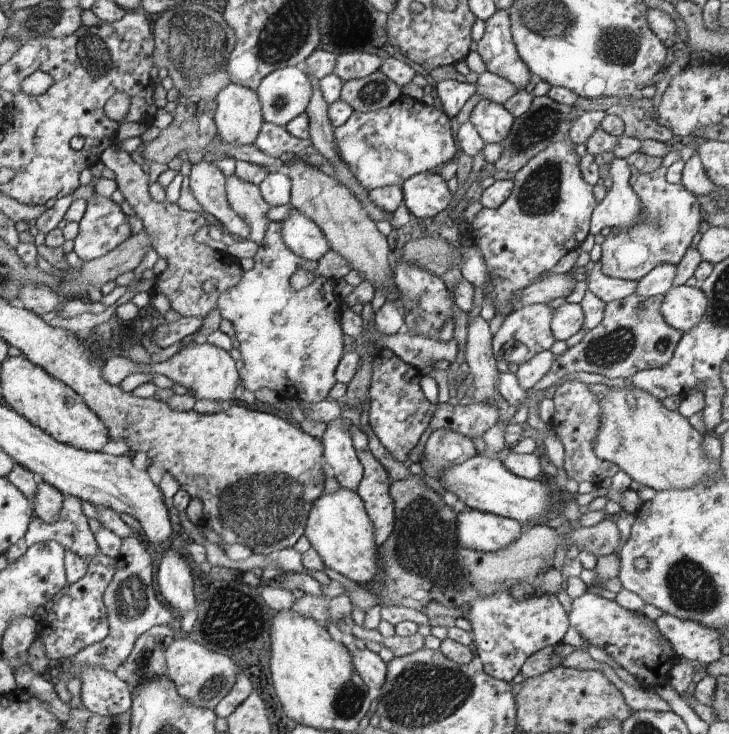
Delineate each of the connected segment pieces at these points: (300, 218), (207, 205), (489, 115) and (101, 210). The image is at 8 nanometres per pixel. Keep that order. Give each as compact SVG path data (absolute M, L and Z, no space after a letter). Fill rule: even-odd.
M292 208L290 216L280 224L283 224L283 240L296 256L319 261L330 251L328 240L324 238L319 226L300 210Z
M200 161L192 165L189 188L202 208L220 220L229 234L239 240L249 238L250 227L229 205L225 176L213 162Z
M482 100L472 110L468 121L485 144L500 144L511 135L515 118L503 104Z
M92 193L79 223L73 251L84 261L91 261L114 250L131 235L129 217L110 197Z

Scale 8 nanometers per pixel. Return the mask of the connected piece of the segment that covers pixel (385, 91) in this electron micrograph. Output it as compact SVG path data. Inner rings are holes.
M381 70L359 79L343 81L340 95L340 99L356 112L382 110L401 97L401 86Z

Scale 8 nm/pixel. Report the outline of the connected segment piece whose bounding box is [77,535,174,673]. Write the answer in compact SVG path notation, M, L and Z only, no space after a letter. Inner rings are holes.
M137 536L126 537L121 542L117 562L117 571L109 582L104 602L109 614L109 635L96 644L87 646L78 652L78 664L96 664L98 667L114 673L132 652L135 640L156 625L170 626L174 622L172 612L160 603L154 593L153 558L146 551L143 542Z

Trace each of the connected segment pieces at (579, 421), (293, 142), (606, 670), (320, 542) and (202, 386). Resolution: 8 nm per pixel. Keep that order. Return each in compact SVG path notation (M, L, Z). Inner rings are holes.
M568 379L557 386L553 401L554 416L549 424L563 444L563 469L567 472L567 477L578 483L590 483L594 486L599 486L606 478L612 478L620 469L613 462L598 458L594 452L600 422L604 420L599 396L590 392L588 384L578 379Z
M265 122L259 133L259 139L254 144L258 150L264 152L264 155L281 160L284 156L303 155L305 148L311 145L310 139L300 140L291 136L286 127Z
M601 663L601 671L603 674L620 690L624 696L625 702L633 712L640 710L650 710L655 712L670 712L671 706L668 702L663 700L652 689L637 688L630 686L622 679L620 679L615 671L605 663Z
M339 487L333 493L324 494L315 500L308 516L307 538L311 547L319 552L327 568L340 572L355 583L364 584L378 572L378 556L374 542L375 524L368 514L356 491Z
M208 341L194 342L178 351L168 360L156 363L155 372L165 374L174 383L188 388L197 399L208 398L220 401L227 406L235 402L233 394L238 382L240 367L236 363L236 359L235 353L216 347Z

